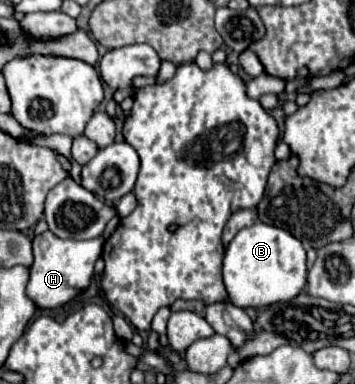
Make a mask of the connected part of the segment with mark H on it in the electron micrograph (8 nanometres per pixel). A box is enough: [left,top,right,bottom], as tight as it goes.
[28,231,104,309]

